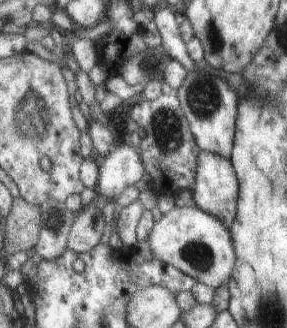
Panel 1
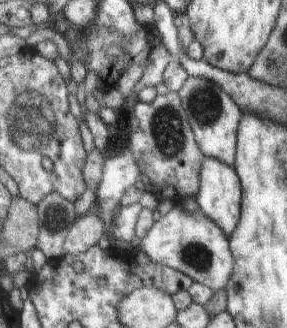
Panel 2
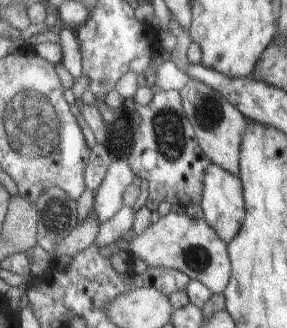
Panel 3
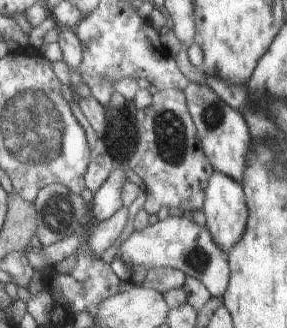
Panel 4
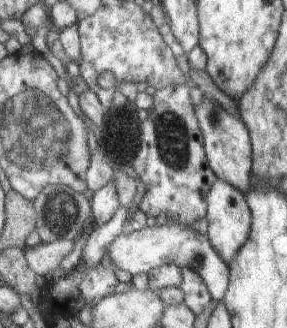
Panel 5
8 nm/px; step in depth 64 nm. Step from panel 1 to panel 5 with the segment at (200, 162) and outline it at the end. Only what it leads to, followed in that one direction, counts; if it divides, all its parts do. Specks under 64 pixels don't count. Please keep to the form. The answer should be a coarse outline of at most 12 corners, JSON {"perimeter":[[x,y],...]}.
{"perimeter":[[225,180],[207,192],[207,236],[227,264],[247,242],[253,216]]}

